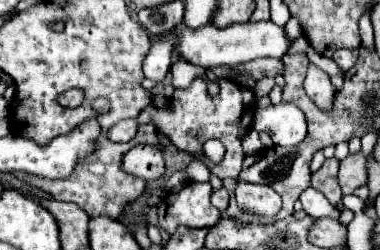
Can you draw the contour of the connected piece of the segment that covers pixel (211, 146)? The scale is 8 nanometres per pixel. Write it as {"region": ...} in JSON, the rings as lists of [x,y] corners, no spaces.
{"region":[[[206,140],[204,142],[204,156],[214,162],[214,164],[220,164],[220,160],[224,158],[224,146],[218,142],[218,140]]]}

